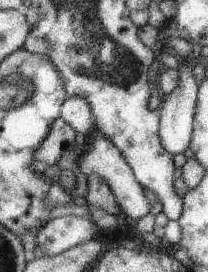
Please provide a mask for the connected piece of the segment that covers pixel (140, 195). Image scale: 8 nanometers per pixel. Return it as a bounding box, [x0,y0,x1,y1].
[77,134,151,221]

